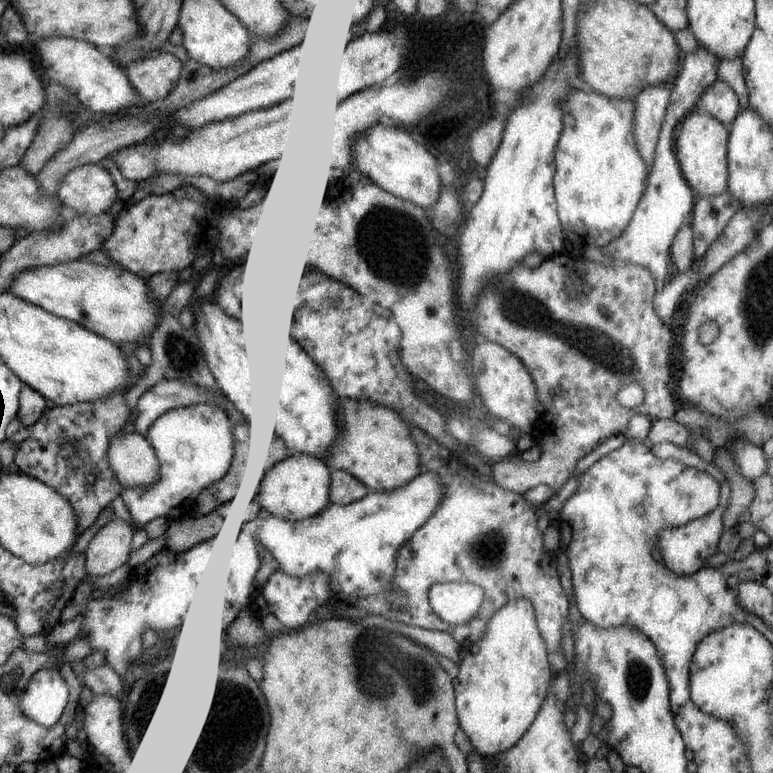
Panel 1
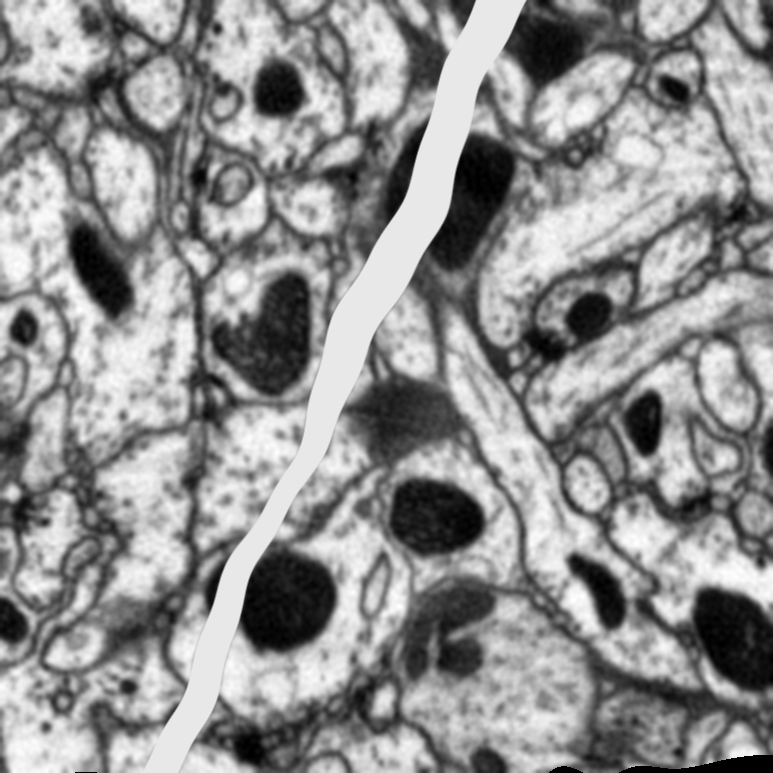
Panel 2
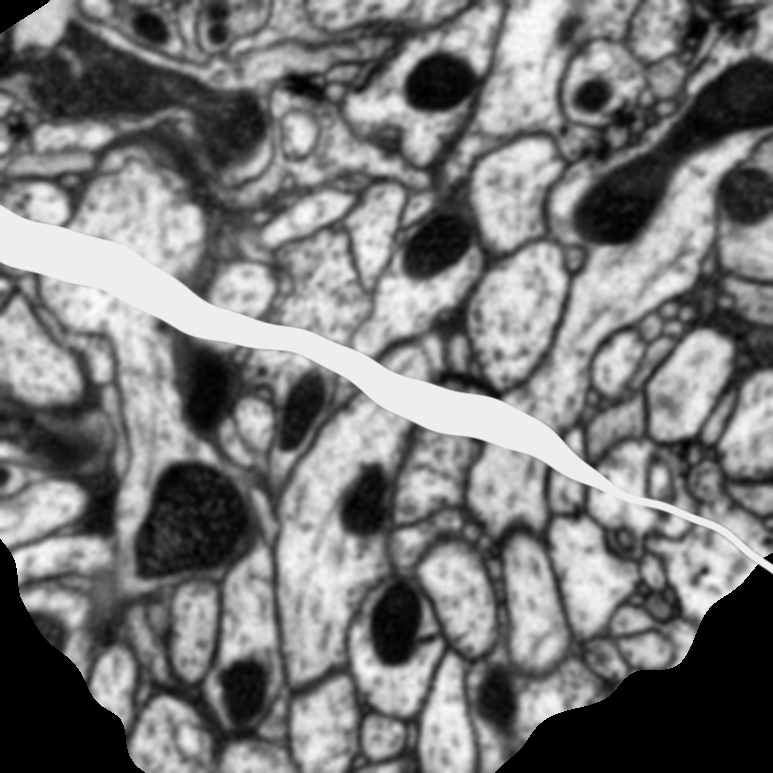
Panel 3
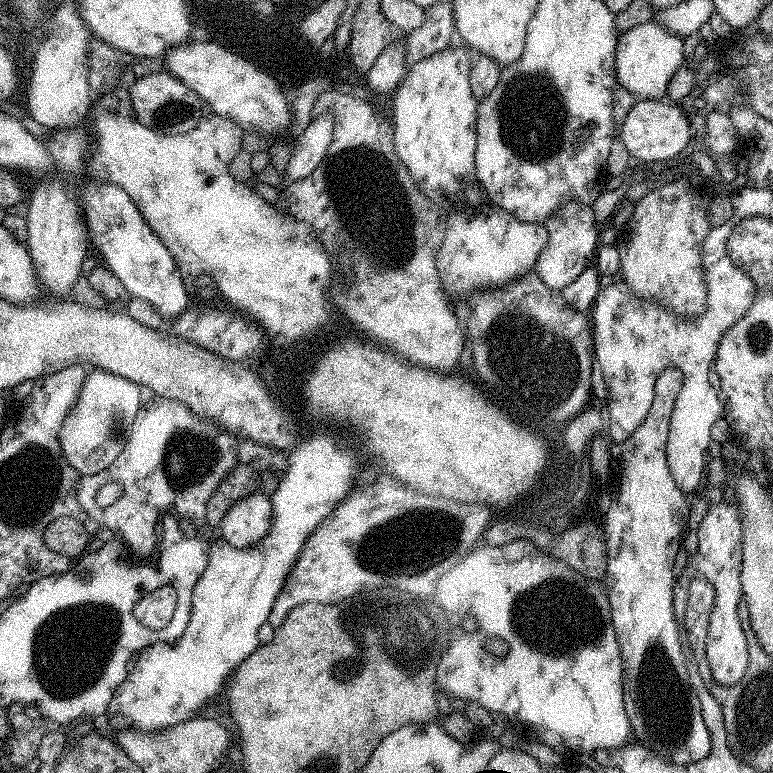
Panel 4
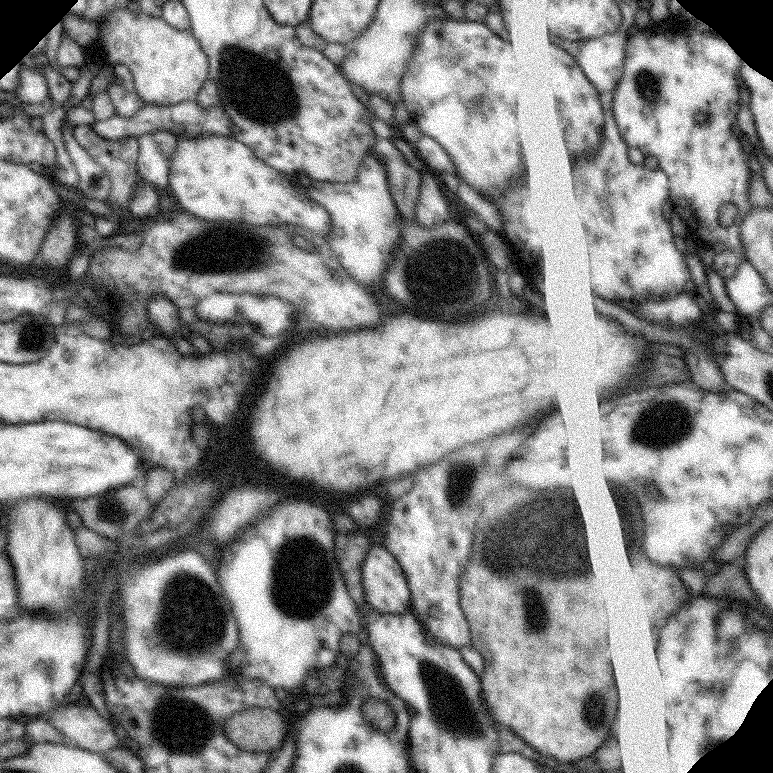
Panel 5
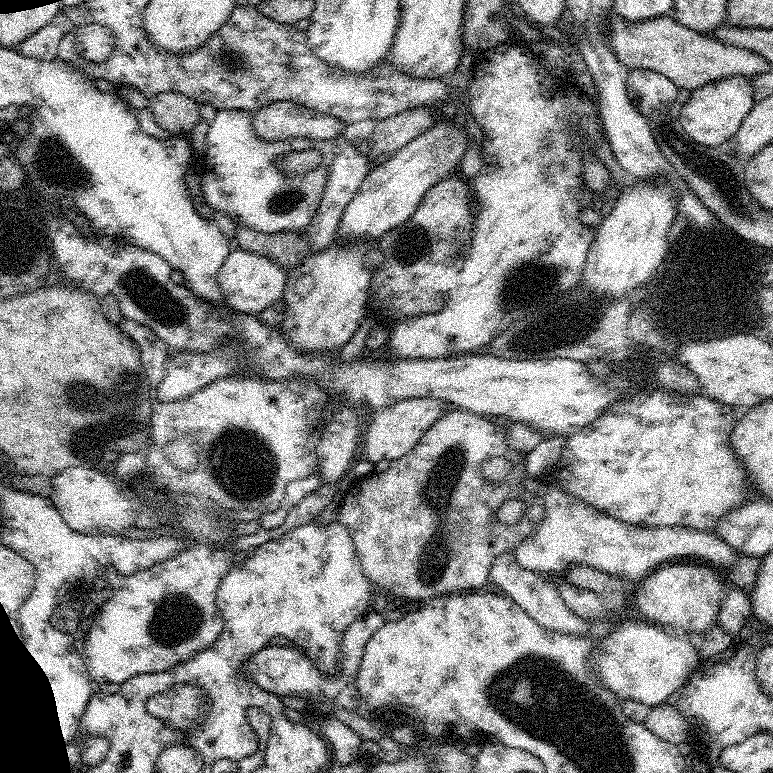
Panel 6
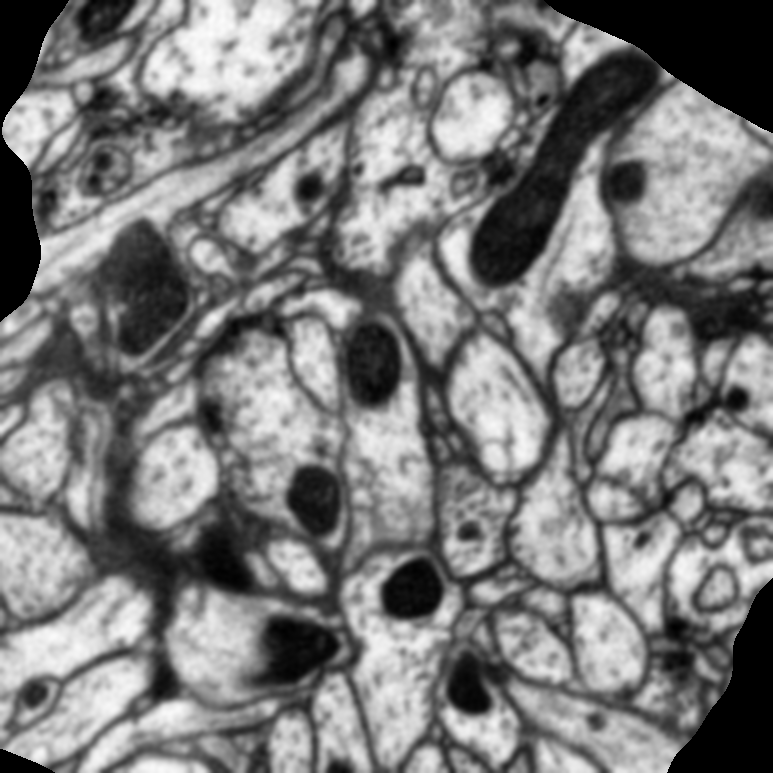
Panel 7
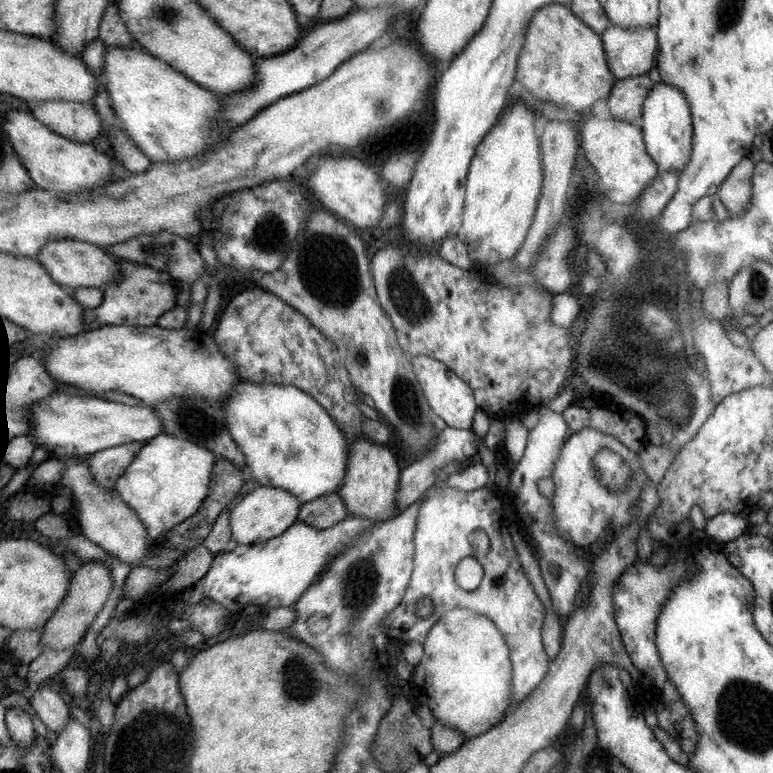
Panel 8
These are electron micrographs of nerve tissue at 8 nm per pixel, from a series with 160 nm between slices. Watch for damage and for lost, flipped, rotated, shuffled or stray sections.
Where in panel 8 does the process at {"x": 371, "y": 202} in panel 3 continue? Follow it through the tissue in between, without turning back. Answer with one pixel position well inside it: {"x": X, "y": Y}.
{"x": 449, "y": 397}

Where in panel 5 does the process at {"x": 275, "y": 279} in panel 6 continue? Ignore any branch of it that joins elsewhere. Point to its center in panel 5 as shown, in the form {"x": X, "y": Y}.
{"x": 384, "y": 584}

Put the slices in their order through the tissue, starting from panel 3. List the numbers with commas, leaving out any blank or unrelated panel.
3, 7, 8, 1, 6, 2, 4, 5

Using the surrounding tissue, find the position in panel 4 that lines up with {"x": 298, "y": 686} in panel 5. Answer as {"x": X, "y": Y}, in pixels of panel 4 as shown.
{"x": 119, "y": 529}

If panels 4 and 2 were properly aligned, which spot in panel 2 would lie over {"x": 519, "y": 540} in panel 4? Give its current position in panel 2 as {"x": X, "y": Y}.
{"x": 340, "y": 507}

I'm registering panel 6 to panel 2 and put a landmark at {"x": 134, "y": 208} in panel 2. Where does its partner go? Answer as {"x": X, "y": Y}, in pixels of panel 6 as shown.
{"x": 587, "y": 656}

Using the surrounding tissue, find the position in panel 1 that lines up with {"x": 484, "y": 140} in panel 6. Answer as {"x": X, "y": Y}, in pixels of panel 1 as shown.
{"x": 195, "y": 257}

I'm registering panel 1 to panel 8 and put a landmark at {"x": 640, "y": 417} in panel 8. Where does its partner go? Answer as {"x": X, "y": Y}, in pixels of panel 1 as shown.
{"x": 717, "y": 433}

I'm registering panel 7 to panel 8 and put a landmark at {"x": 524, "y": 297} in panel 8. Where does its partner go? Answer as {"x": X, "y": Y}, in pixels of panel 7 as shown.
{"x": 181, "y": 396}

